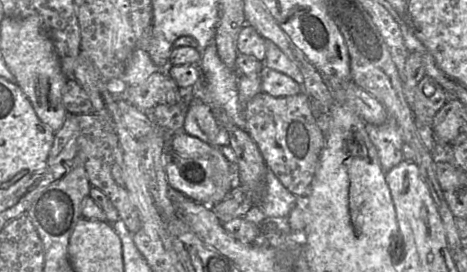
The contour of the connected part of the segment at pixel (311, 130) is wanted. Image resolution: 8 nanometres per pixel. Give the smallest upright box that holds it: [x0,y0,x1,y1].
[245,92,325,196]

